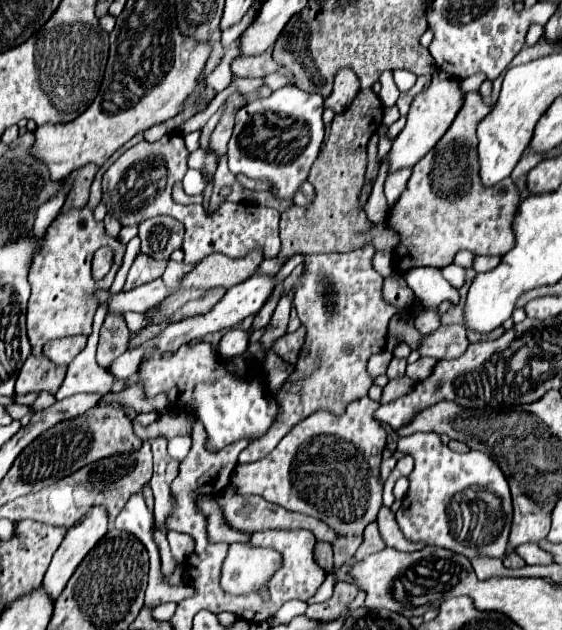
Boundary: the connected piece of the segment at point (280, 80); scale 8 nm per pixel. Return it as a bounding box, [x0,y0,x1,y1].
[264,73,294,91]

